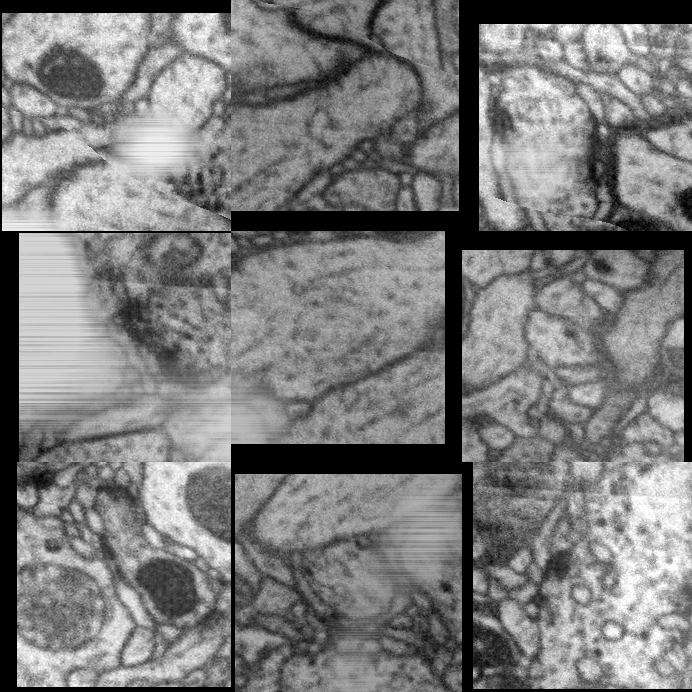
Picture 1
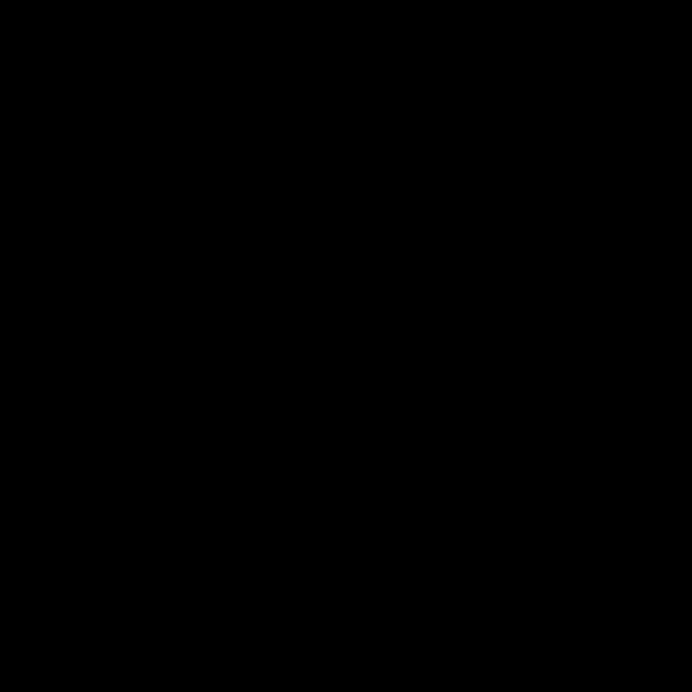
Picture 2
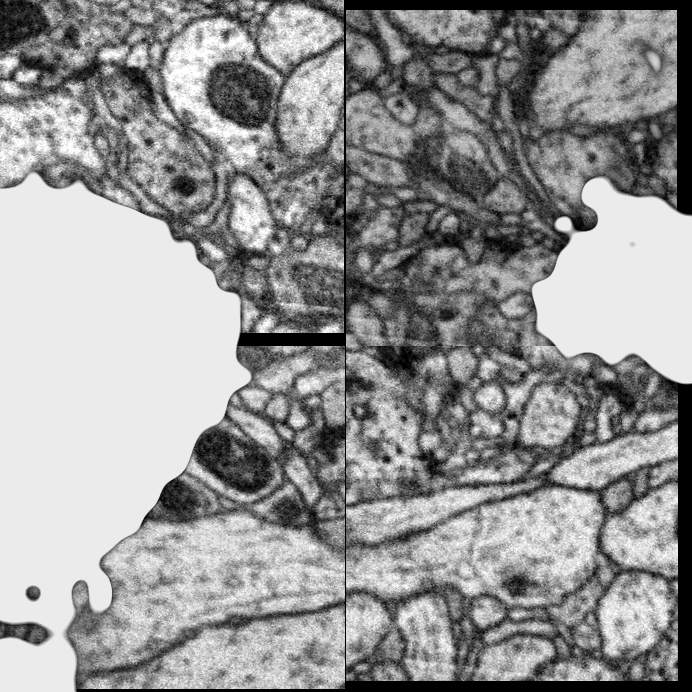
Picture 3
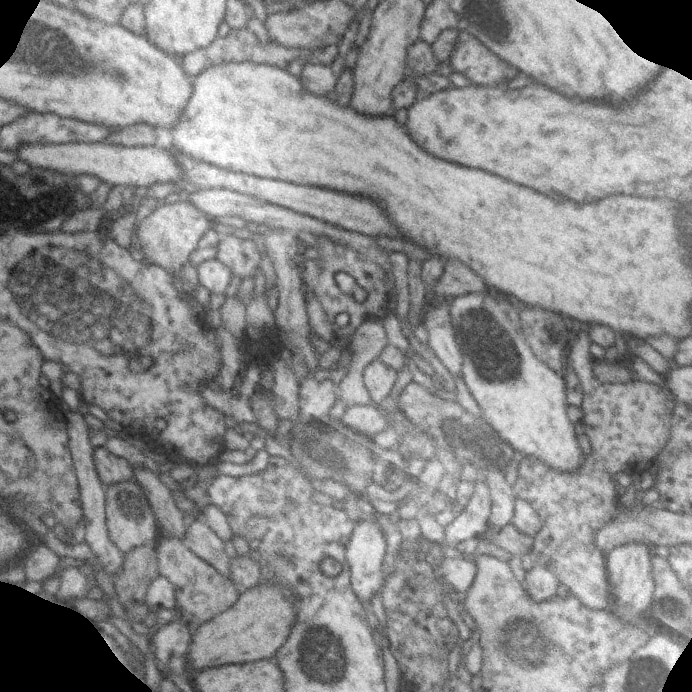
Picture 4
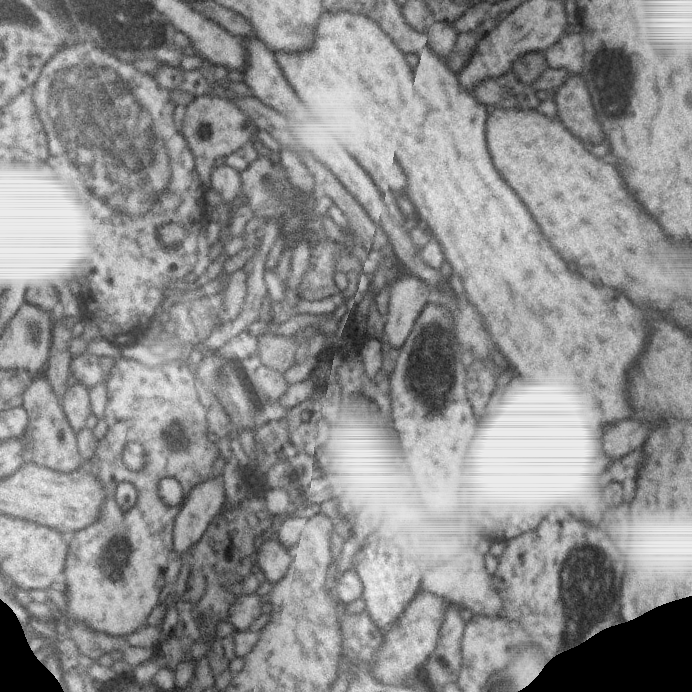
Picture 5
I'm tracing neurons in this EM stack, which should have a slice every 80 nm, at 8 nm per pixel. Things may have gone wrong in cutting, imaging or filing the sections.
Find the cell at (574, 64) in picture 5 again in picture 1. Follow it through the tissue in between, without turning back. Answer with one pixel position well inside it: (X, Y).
(427, 189)

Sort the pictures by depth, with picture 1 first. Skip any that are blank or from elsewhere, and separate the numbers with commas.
1, 3, 4, 5

